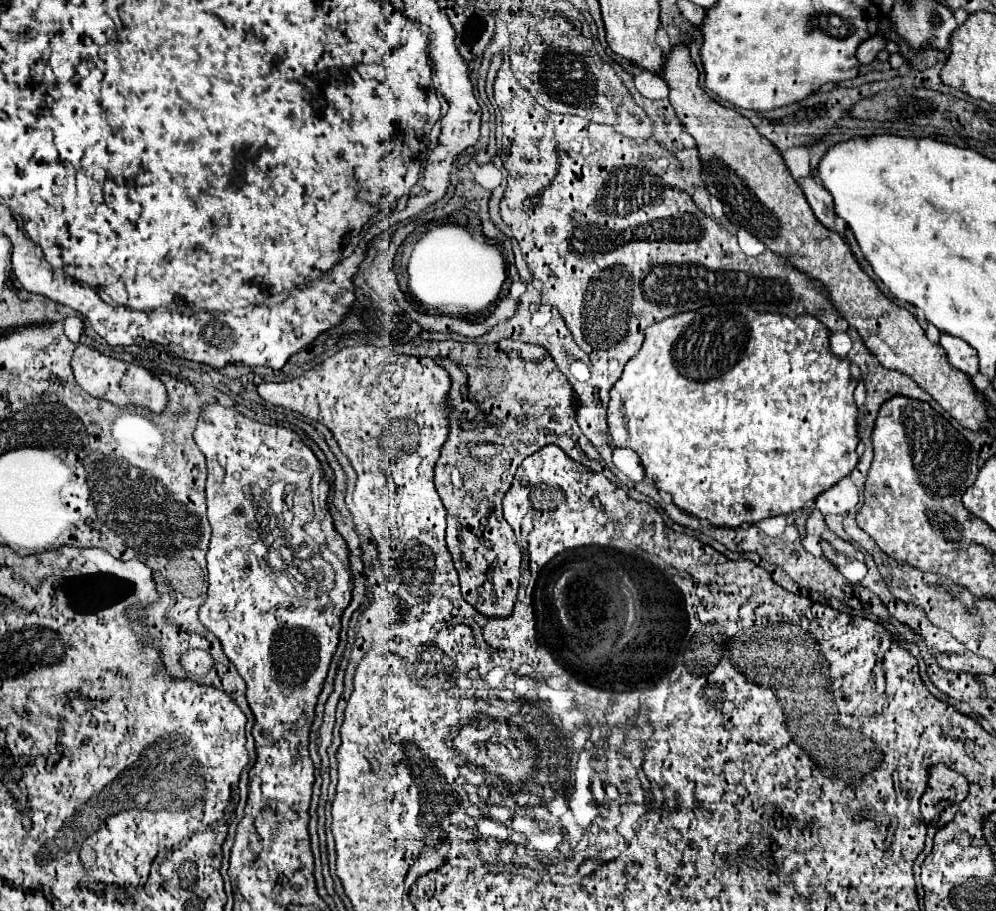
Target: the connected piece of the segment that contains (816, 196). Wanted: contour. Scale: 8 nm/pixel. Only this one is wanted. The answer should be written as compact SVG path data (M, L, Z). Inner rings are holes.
M813 176L799 178L797 184L799 184L799 188L805 192L805 198L807 198L813 214L817 216L817 220L819 220L823 226L827 226L829 230L833 230L835 214L833 214L833 204L831 204L829 192L825 192L825 188L823 188L821 184L817 184Z

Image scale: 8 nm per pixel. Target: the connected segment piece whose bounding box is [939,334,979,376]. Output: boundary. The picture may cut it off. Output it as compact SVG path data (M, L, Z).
M941 334L939 344L945 348L947 360L953 368L965 372L967 376L975 376L979 372L977 352L973 352L973 348L969 348L969 344L965 344L965 342L957 340L955 336L949 336L949 334Z

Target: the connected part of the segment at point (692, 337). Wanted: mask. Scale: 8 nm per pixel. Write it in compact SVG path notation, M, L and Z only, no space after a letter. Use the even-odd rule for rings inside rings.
M725 304L725 306L705 306L693 312L683 312L661 322L655 322L645 330L645 340L641 350L625 364L621 378L611 388L611 398L619 398L619 406L611 406L613 414L621 414L623 428L611 428L613 446L617 448L631 448L639 454L639 460L645 468L645 478L653 482L659 490L671 494L673 502L701 518L709 520L713 526L729 526L737 528L741 524L755 524L763 518L777 516L777 514L791 514L801 510L807 502L815 496L825 492L827 488L835 486L841 478L849 476L855 468L859 456L855 452L859 438L857 438L857 418L859 410L853 400L857 380L851 376L849 360L839 360L829 350L829 330L813 316L783 316L783 314L759 314L751 306L745 304Z

